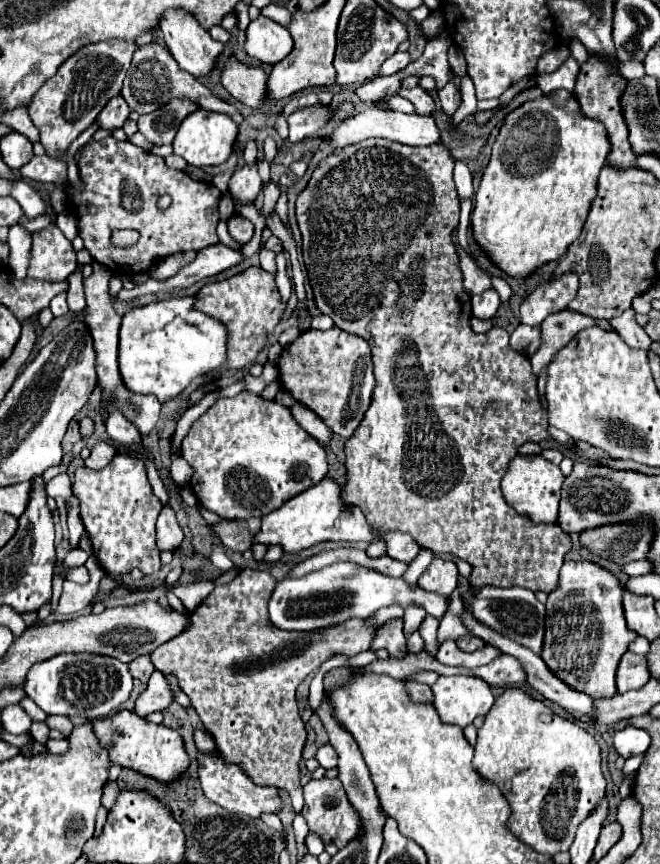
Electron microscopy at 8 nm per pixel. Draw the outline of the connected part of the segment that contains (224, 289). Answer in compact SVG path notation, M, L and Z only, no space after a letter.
M248 267L230 279L206 283L198 291L196 299L196 309L228 327L228 361L222 369L242 369L252 365L256 355L266 347L268 333L274 331L286 311L286 303L282 303L274 283L274 275L262 267Z

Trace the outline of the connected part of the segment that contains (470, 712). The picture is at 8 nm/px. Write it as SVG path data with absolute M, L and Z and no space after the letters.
M442 675L432 685L432 691L440 719L460 727L466 727L474 717L490 711L494 703L492 687L486 687L486 683L474 675Z

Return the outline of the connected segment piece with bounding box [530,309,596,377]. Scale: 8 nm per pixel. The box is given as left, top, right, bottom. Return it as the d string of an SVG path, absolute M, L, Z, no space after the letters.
M560 311L556 315L550 315L544 319L542 327L542 345L536 351L536 355L530 359L532 361L532 373L538 377L538 373L546 367L546 361L562 347L566 345L574 333L580 329L596 325L596 319L590 319L588 315L576 313L576 311Z

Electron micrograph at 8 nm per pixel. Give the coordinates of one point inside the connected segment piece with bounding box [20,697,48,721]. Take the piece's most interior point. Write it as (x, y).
(32, 709)

